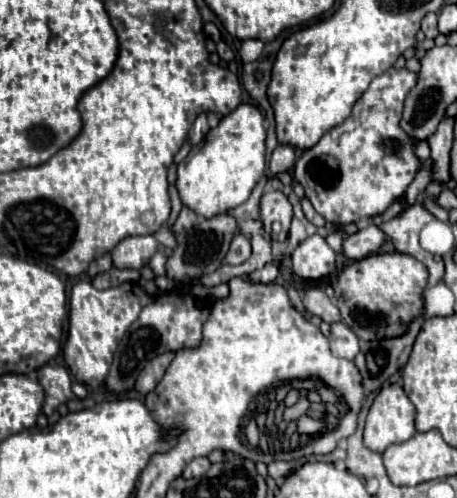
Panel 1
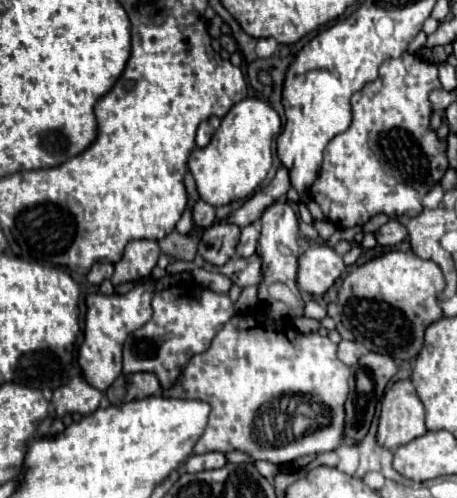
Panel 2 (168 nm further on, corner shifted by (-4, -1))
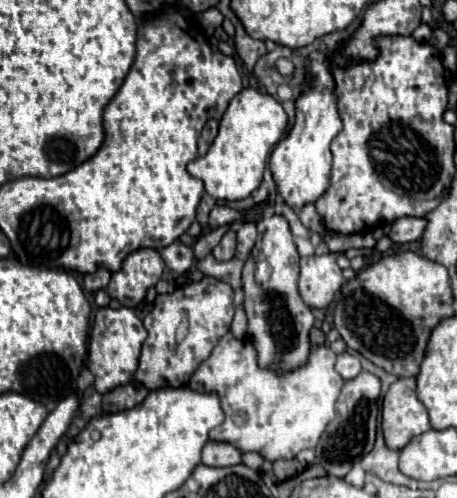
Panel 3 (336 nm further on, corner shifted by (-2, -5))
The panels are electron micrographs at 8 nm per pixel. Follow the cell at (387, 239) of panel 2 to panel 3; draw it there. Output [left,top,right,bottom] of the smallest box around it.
[390,216,426,244]

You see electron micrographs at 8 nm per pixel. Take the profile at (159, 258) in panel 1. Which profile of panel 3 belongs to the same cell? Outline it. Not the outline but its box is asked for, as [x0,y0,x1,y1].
[190,332,344,462]

